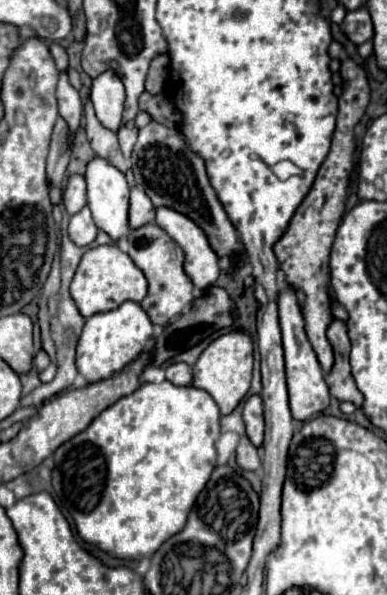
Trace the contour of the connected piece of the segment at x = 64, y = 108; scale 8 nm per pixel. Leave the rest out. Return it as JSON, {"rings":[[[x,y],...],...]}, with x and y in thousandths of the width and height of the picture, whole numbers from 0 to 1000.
{"rings":[[[173,121],[152,124],[147,168],[152,168],[152,192],[173,202],[178,218],[183,218],[183,239],[189,239],[194,218],[204,215],[204,205],[209,205],[209,195],[214,195],[214,171],[209,171],[204,155],[178,141]]]}

